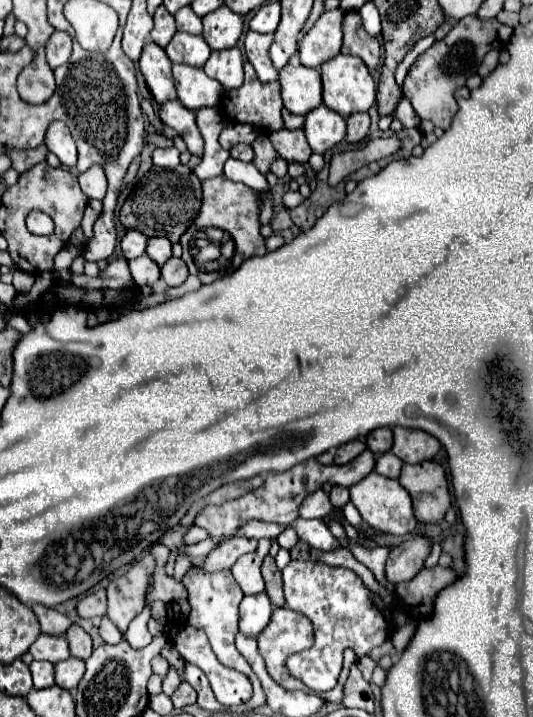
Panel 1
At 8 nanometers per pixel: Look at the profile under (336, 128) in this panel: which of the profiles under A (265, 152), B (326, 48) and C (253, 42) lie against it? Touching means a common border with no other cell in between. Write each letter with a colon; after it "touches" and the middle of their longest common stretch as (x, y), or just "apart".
A: apart
B: apart
C: apart

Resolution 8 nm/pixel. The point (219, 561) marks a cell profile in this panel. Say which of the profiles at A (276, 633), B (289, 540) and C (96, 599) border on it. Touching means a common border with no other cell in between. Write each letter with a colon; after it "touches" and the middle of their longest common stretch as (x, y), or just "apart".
A: apart
B: apart
C: apart

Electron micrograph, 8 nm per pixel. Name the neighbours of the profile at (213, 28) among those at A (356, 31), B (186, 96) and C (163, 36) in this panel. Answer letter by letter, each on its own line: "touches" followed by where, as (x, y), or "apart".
A: apart
B: apart
C: apart

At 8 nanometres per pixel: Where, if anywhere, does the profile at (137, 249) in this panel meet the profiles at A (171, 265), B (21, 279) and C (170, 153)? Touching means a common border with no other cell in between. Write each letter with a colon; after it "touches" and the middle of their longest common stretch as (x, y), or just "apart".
A: apart
B: apart
C: apart

